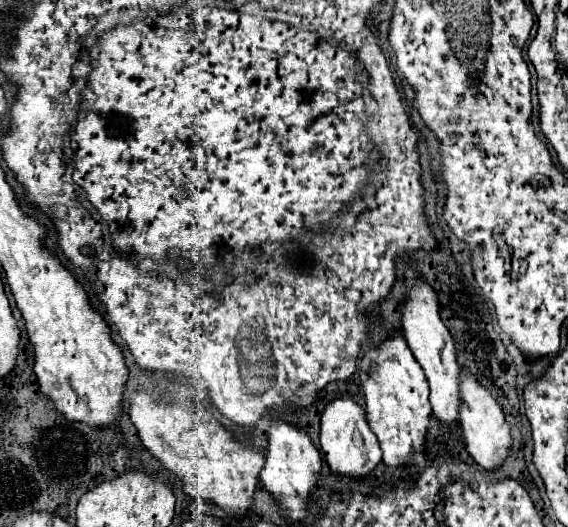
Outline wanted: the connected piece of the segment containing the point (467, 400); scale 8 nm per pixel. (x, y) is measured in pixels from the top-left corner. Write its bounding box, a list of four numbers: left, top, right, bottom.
[458,367,510,469]

